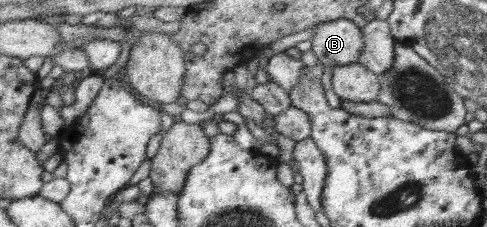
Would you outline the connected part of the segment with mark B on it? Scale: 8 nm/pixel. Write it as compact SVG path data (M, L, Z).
M347 19L322 22L312 27L312 54L323 66L332 68L356 63L363 41L360 28Z

